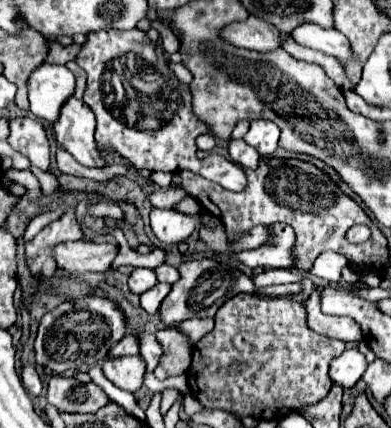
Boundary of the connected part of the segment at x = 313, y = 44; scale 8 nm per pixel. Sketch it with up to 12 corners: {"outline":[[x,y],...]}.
{"outline":[[305,23],[291,35],[299,45],[353,57],[351,43],[337,29]]}

